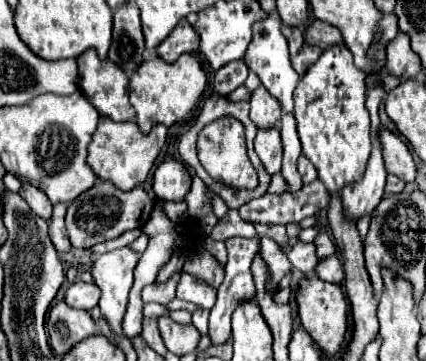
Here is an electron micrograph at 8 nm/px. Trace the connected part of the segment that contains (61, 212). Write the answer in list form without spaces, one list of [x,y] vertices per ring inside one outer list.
[[[65,204],[53,206],[53,218],[49,222],[51,242],[55,244],[57,252],[61,252],[61,254],[65,254],[65,252],[69,252],[73,248],[71,242],[69,242],[69,236],[67,236],[67,228],[65,228],[65,210],[67,210]]]

